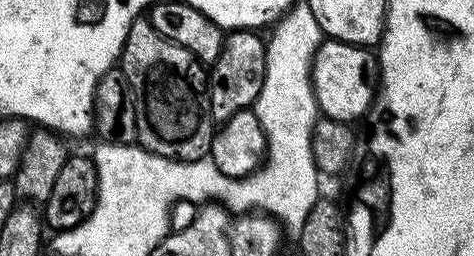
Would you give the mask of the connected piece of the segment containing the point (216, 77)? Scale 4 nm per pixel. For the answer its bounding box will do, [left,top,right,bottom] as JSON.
[208,29,266,122]

